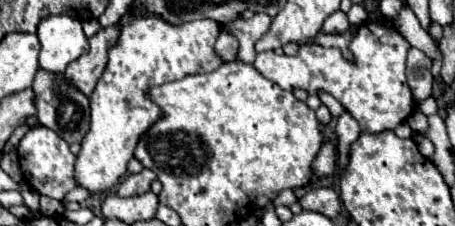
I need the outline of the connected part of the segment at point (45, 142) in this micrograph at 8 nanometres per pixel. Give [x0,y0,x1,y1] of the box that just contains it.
[18,127,76,199]

